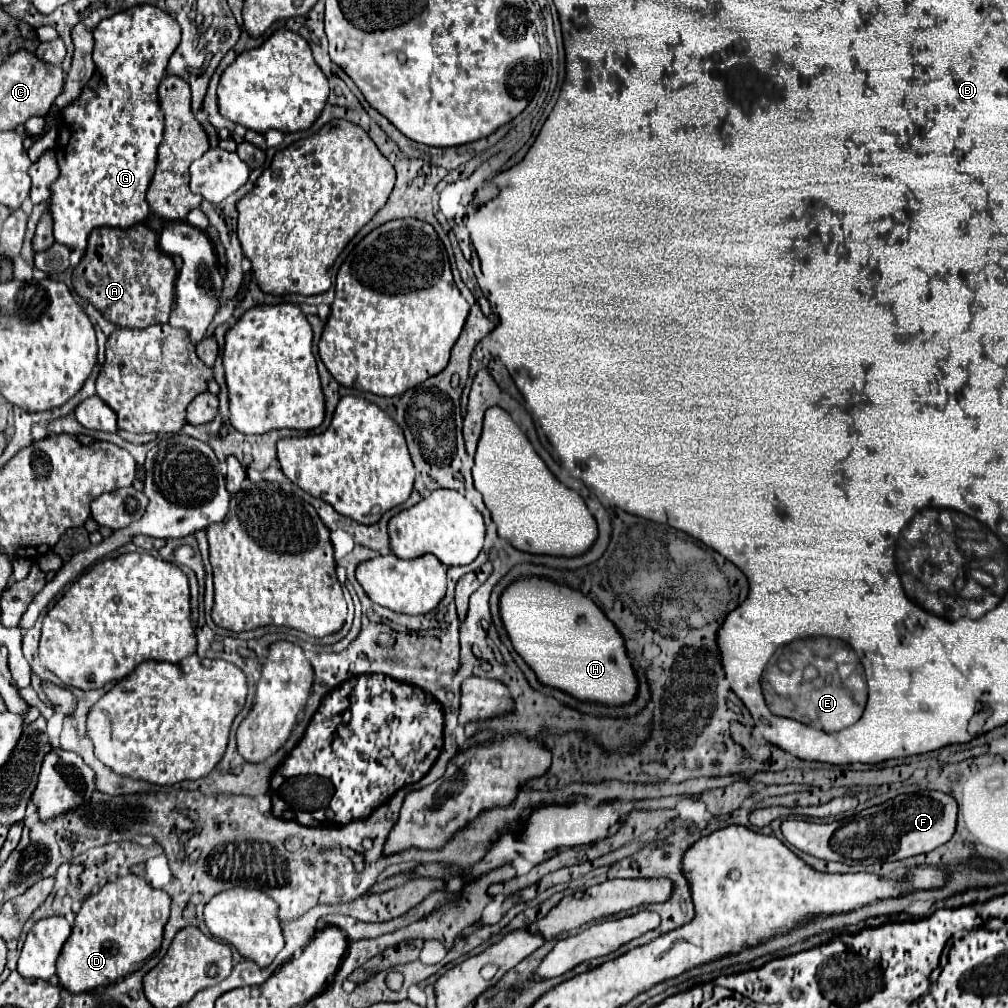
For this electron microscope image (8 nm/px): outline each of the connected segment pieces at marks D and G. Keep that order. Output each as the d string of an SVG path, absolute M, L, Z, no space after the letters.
M137 875L117 877L89 895L75 915L69 941L65 941L57 959L61 987L69 993L87 993L133 973L141 961L159 951L163 927L169 919L169 903L171 899L163 889L151 887Z
M135 5L109 19L103 19L93 29L93 35L93 61L97 69L81 93L87 107L79 107L77 101L73 101L61 111L55 145L61 175L51 185L49 211L53 217L55 241L69 249L85 249L87 237L95 227L107 225L127 229L149 215L145 191L155 171L157 149L163 141L163 115L159 111L157 87L165 77L169 57L179 45L181 27L177 19L155 5Z

